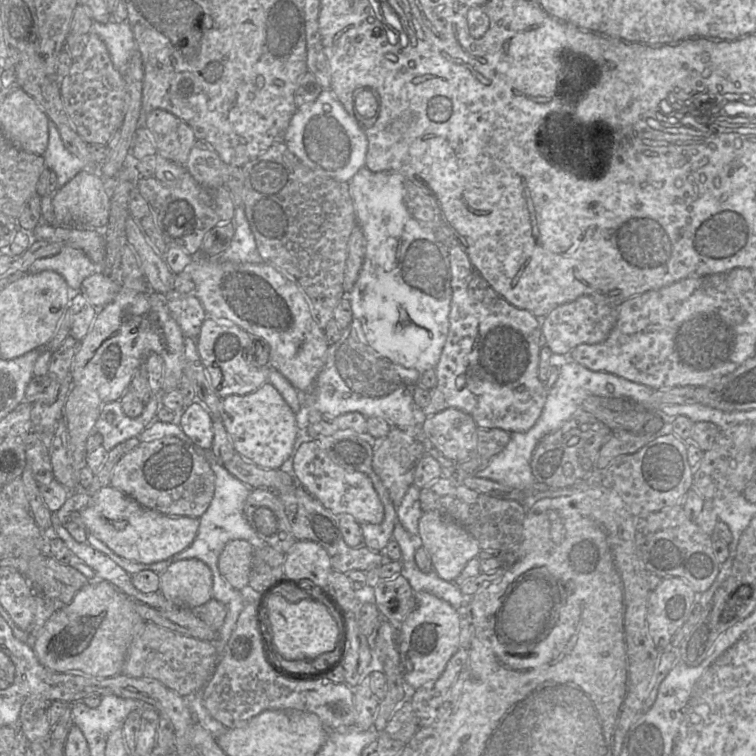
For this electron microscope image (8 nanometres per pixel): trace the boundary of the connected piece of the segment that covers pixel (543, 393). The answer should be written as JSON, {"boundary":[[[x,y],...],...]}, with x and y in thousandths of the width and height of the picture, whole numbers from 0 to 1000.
{"boundary":[[[606,323],[595,324],[593,335],[597,349],[598,370],[598,397],[594,414],[594,437],[582,475],[574,487],[578,499],[578,508],[571,516],[569,532],[561,540],[558,540],[558,542],[563,550],[570,550],[591,540],[603,540],[620,548],[628,557],[632,566],[660,566],[673,573],[696,571],[702,565],[705,565],[716,549],[725,521],[721,508],[716,505],[712,497],[714,463],[718,459],[716,422],[710,421],[697,410],[687,409],[679,405],[665,393],[663,393],[624,351],[619,337]]]}

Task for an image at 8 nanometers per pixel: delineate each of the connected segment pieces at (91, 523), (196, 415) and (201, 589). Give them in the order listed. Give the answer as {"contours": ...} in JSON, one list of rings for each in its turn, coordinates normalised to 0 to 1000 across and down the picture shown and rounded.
{"contours":[[[[147,643],[120,655],[104,683],[112,698],[156,735],[190,746],[224,739],[245,728],[257,716],[265,693],[259,684],[225,683],[193,672]]],[[[261,530],[242,545],[237,563],[257,587],[278,595],[282,586],[280,553],[272,540]]],[[[262,739],[231,742],[212,759],[210,782],[239,804],[254,806],[279,794],[280,776],[280,757]]]]}

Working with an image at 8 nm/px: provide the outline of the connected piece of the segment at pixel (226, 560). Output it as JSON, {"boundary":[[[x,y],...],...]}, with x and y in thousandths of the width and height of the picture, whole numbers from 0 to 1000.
{"boundary":[[[306,714],[288,738],[288,753],[300,770],[315,782],[329,771],[337,728],[324,714]]]}

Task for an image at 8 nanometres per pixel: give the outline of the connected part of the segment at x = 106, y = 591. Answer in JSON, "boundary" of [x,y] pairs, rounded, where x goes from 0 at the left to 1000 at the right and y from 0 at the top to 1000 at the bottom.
{"boundary":[[[126,766],[110,775],[89,800],[79,800],[44,843],[49,870],[71,889],[108,889],[143,897],[163,890],[171,854],[192,820],[179,806],[179,794],[148,771]]]}

